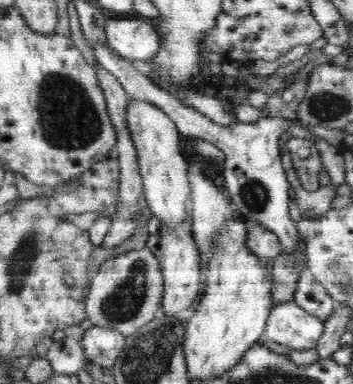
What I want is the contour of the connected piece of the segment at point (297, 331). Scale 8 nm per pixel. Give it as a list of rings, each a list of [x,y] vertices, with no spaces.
[[[295,301],[277,303],[270,310],[264,336],[295,350],[315,349],[324,322],[311,316]]]

